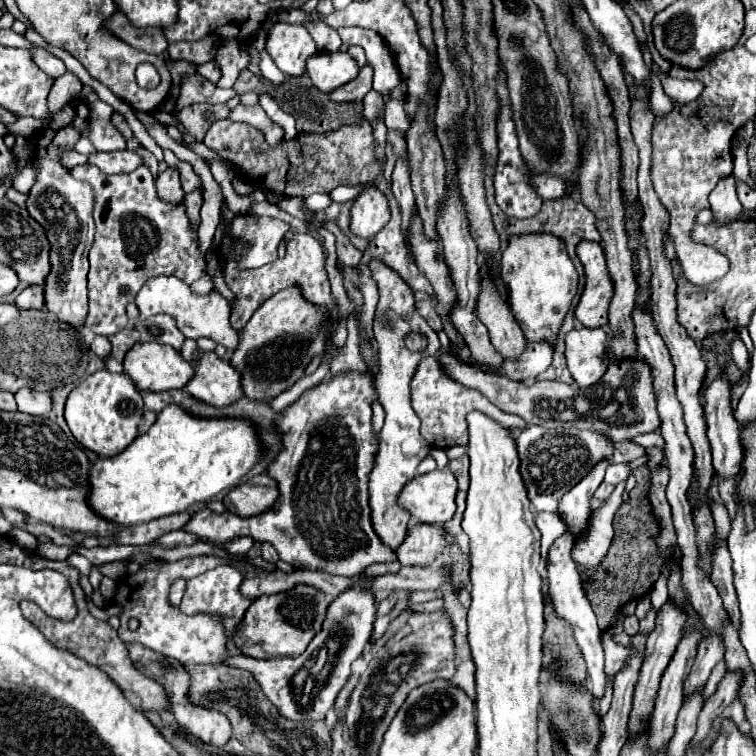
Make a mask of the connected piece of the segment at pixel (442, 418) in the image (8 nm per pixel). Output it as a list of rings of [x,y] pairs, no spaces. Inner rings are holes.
[[[423,356],[417,372],[411,380],[411,404],[415,414],[421,418],[421,436],[437,448],[451,448],[451,446],[467,446],[467,422],[465,416],[471,410],[483,410],[493,420],[501,422],[507,428],[527,428],[527,424],[513,414],[501,412],[495,404],[491,404],[481,392],[475,388],[465,388],[463,384],[457,384],[457,380],[445,376],[439,358],[435,356]]]

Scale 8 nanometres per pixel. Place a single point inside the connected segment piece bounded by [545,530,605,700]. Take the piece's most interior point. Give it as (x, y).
(570, 603)

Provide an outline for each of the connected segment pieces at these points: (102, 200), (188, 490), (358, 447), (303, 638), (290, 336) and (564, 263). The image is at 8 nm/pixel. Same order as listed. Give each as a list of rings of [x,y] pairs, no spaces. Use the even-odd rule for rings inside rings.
[[[75,166],[73,176],[89,182],[95,192],[95,244],[89,252],[89,312],[85,326],[99,336],[113,336],[127,326],[127,304],[135,302],[141,286],[153,276],[177,276],[193,284],[207,274],[199,250],[197,228],[191,226],[185,204],[165,204],[157,196],[155,180],[147,166],[129,174],[109,176],[97,166]]]
[[[167,406],[157,414],[155,424],[145,434],[139,434],[137,440],[129,444],[129,448],[125,448],[125,452],[119,452],[113,458],[97,458],[97,462],[91,464],[89,508],[93,508],[97,514],[105,516],[105,520],[117,526],[151,522],[161,516],[185,512],[189,504],[207,502],[223,490],[237,486],[239,480],[255,466],[259,458],[261,446],[255,436],[255,426],[251,422],[237,418],[195,418],[179,406]]]
[[[347,372],[333,376],[329,382],[321,382],[311,390],[303,392],[297,402],[287,410],[275,416],[275,428],[281,438],[281,452],[267,466],[267,474],[279,484],[279,498],[275,506],[253,518],[241,518],[233,512],[217,514],[209,508],[203,508],[191,514],[189,522],[183,526],[185,532],[191,532],[199,542],[221,546],[239,536],[251,536],[255,542],[269,542],[279,552],[283,562],[293,564],[295,568],[321,570],[337,576],[357,576],[365,566],[375,562],[397,560],[391,548],[383,546],[377,538],[371,518],[369,518],[369,472],[373,470],[375,456],[379,450],[379,440],[373,432],[373,410],[371,404],[377,400],[375,378],[371,372]]]
[[[297,584],[291,592],[279,592],[277,596],[261,596],[257,598],[241,626],[235,634],[235,644],[241,648],[245,656],[251,658],[281,658],[299,656],[309,646],[309,640],[321,630],[325,620],[325,612],[329,608],[329,600],[317,588],[309,588],[305,584]]]
[[[285,288],[273,294],[251,316],[243,328],[239,348],[231,356],[231,364],[241,372],[243,392],[251,400],[271,400],[289,390],[303,374],[305,366],[317,352],[325,350],[325,344],[335,334],[337,310],[321,312],[315,304],[309,304],[297,288]]]
[[[551,234],[515,236],[509,240],[507,250],[501,254],[499,274],[509,292],[509,304],[513,316],[521,324],[527,342],[557,342],[557,334],[563,326],[565,314],[577,294],[577,270],[565,252],[563,240]]]

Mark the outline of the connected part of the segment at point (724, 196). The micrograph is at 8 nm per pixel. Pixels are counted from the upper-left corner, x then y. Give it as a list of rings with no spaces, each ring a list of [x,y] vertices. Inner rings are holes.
[[[733,174],[725,176],[709,196],[711,212],[715,214],[715,220],[721,222],[721,224],[727,224],[727,222],[735,220],[743,210],[741,202],[737,200],[735,184],[737,184],[737,178]]]

